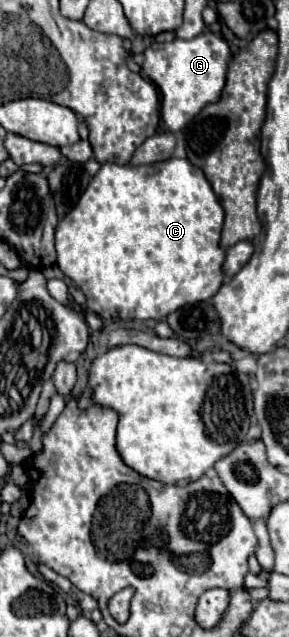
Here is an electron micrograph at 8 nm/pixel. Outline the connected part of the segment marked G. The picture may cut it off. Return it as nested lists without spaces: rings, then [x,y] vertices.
[[[209,29],[192,40],[174,38],[172,42],[154,42],[146,48],[142,70],[146,78],[150,78],[160,90],[160,112],[168,132],[178,134],[206,104],[220,100],[220,94],[224,90],[226,64],[230,58],[231,51],[227,41]]]

